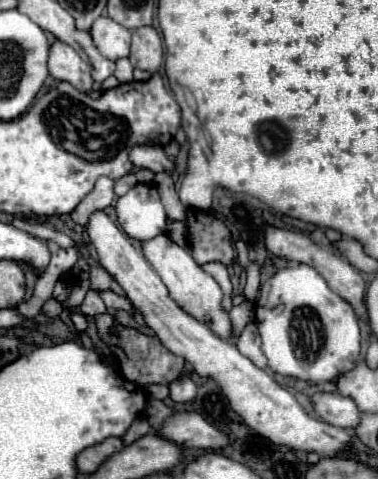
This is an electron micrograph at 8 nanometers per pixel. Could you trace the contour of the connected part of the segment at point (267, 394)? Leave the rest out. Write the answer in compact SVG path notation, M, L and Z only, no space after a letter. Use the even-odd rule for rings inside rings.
M103 211L91 215L87 223L87 233L93 247L97 249L101 265L107 269L109 275L115 277L115 281L127 293L133 307L155 331L159 341L175 355L189 361L195 373L199 373L201 377L215 379L221 385L225 397L229 399L233 411L239 413L255 433L263 435L275 445L287 445L301 451L315 451L319 455L335 455L337 451L349 445L351 435L345 429L313 419L313 415L299 405L299 401L289 389L281 387L271 375L267 375L263 369L253 365L253 361L241 355L233 341L215 337L207 325L189 317L169 297L169 291L165 289L163 281L153 271L153 267L145 261L143 253L137 247L133 247L131 239Z

